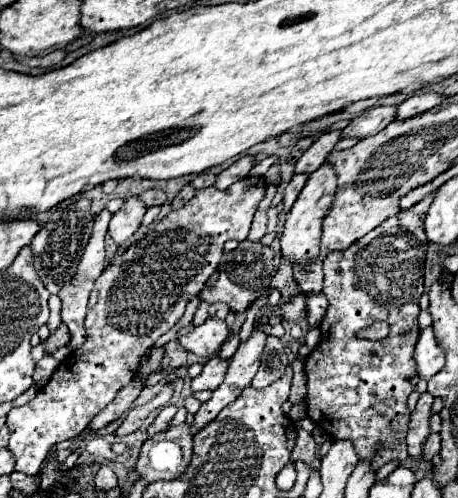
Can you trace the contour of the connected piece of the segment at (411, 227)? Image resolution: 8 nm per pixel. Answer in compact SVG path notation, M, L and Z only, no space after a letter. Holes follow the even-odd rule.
M435 192L425 196L419 204L403 210L383 224L373 228L363 238L355 240L351 248L335 250L323 260L323 294L329 300L327 312L319 324L321 342L305 358L305 376L307 376L307 416L333 440L349 440L355 446L359 460L369 460L373 470L379 470L387 462L403 464L407 454L407 428L411 412L407 408L407 398L415 390L419 378L415 376L413 348L419 338L417 314L419 314L419 296L423 294L423 262L427 254L427 236L423 230L423 218L429 210ZM373 322L387 322L389 336L383 340L365 340L357 334L369 328Z

